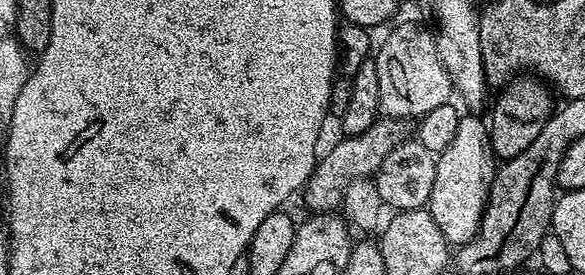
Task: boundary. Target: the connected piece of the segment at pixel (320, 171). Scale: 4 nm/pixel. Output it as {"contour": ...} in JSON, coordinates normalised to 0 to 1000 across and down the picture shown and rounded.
{"contour":[[[646,429],[629,473],[622,473],[607,495],[593,491],[591,509],[571,524],[538,593],[537,625],[520,673],[520,716],[532,775],[569,775],[586,753],[586,698],[593,673],[603,665],[609,647],[632,647],[644,625],[650,589],[677,545],[689,509],[696,505],[694,451],[685,433]]]}

